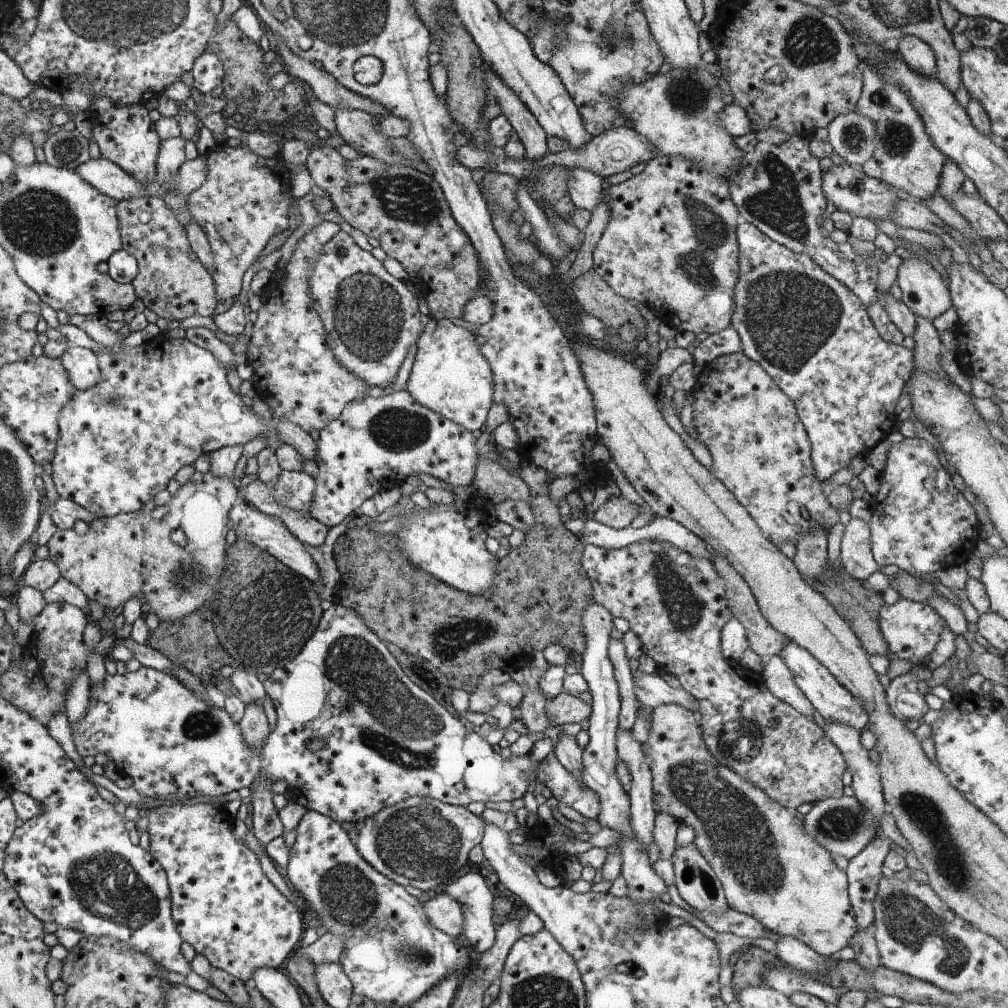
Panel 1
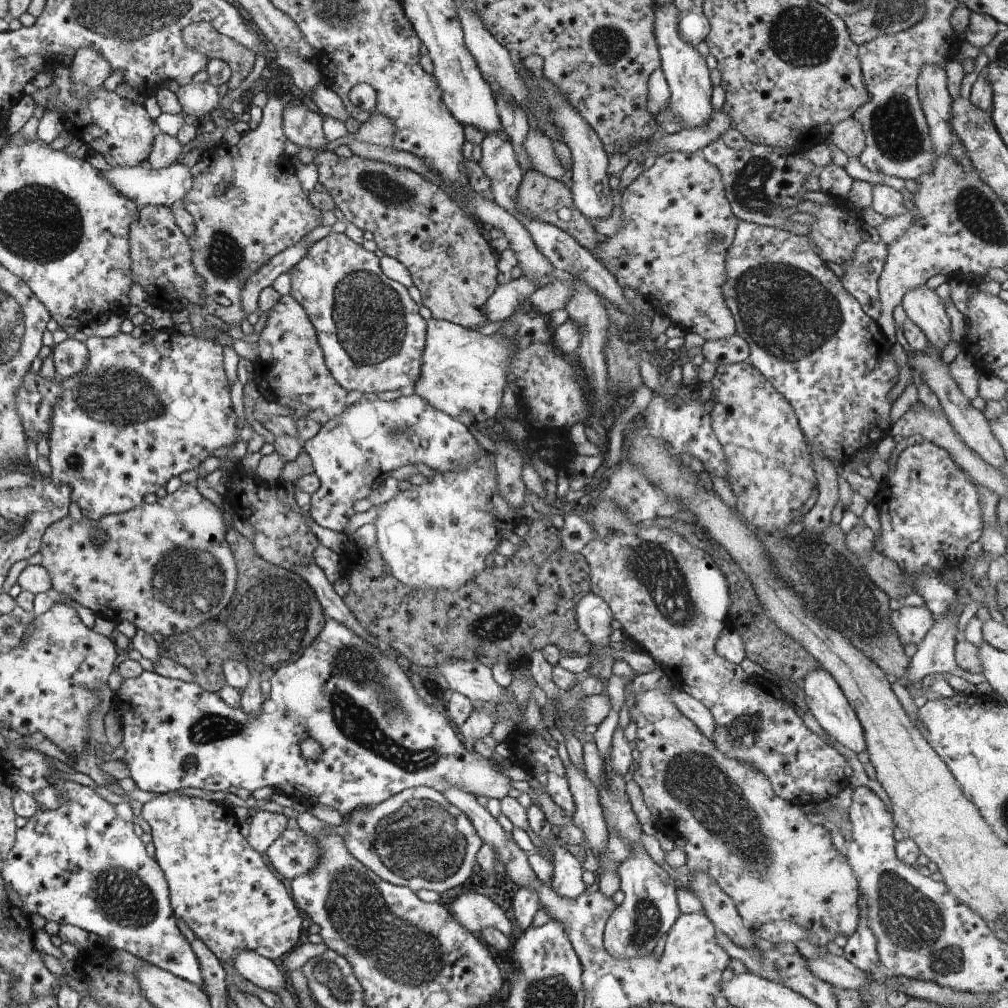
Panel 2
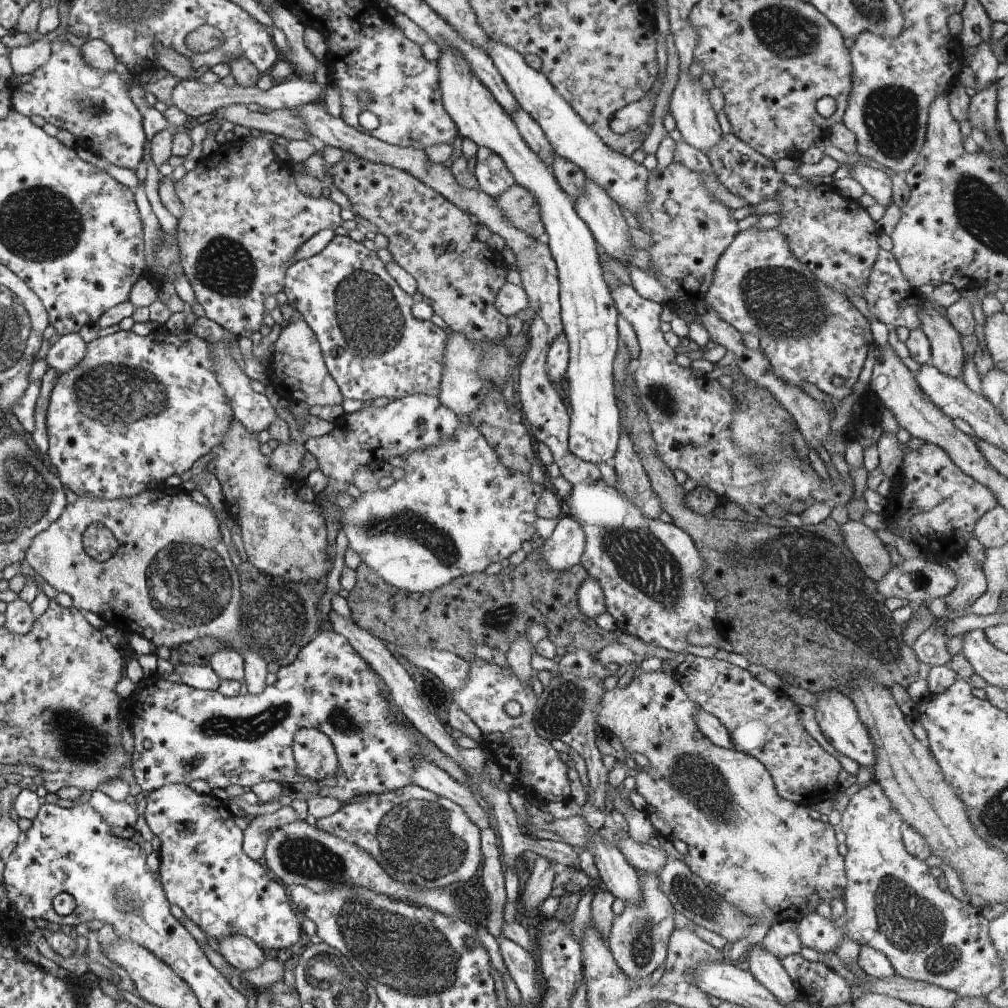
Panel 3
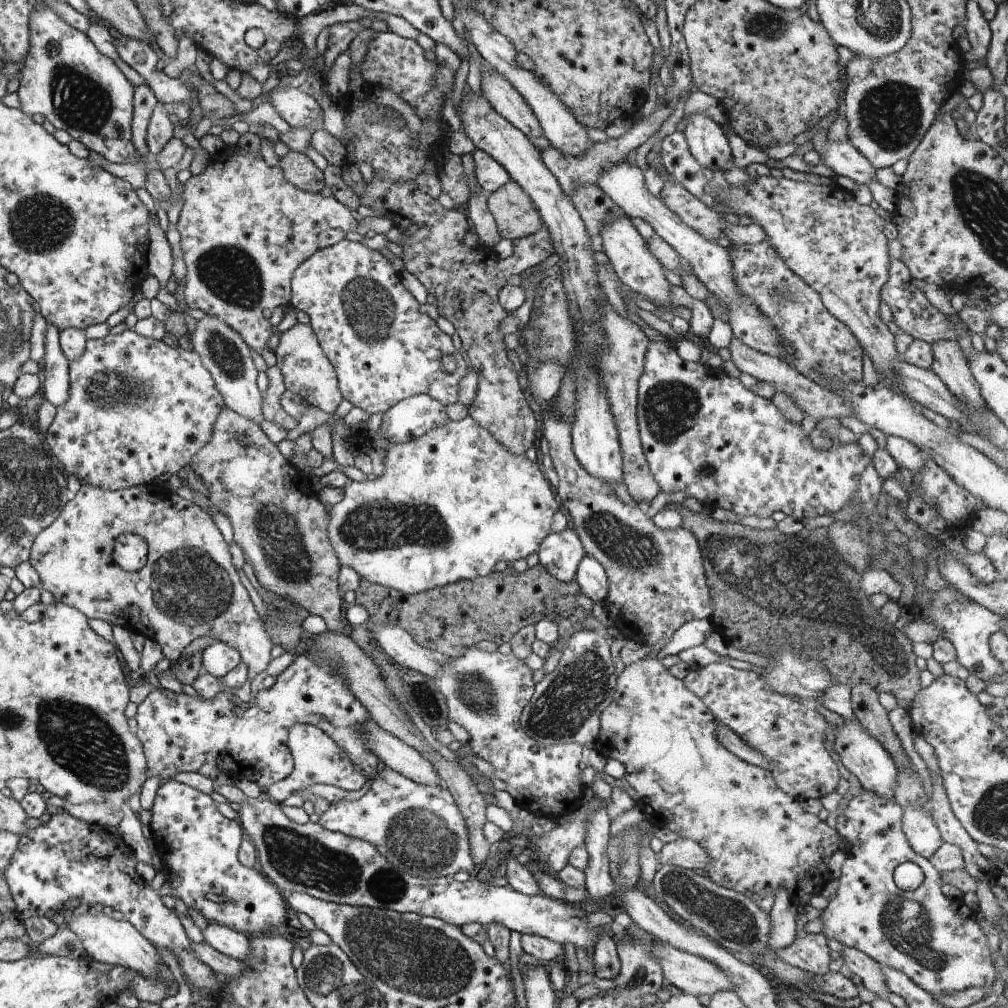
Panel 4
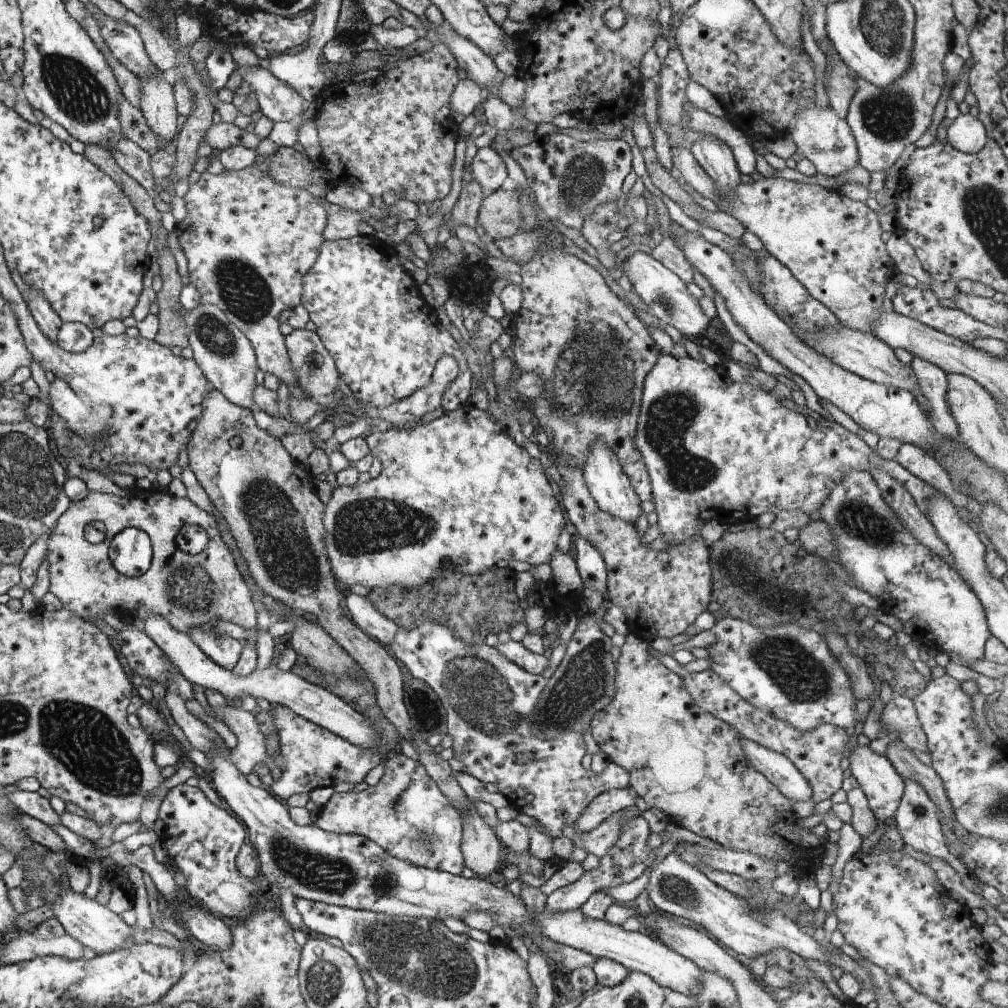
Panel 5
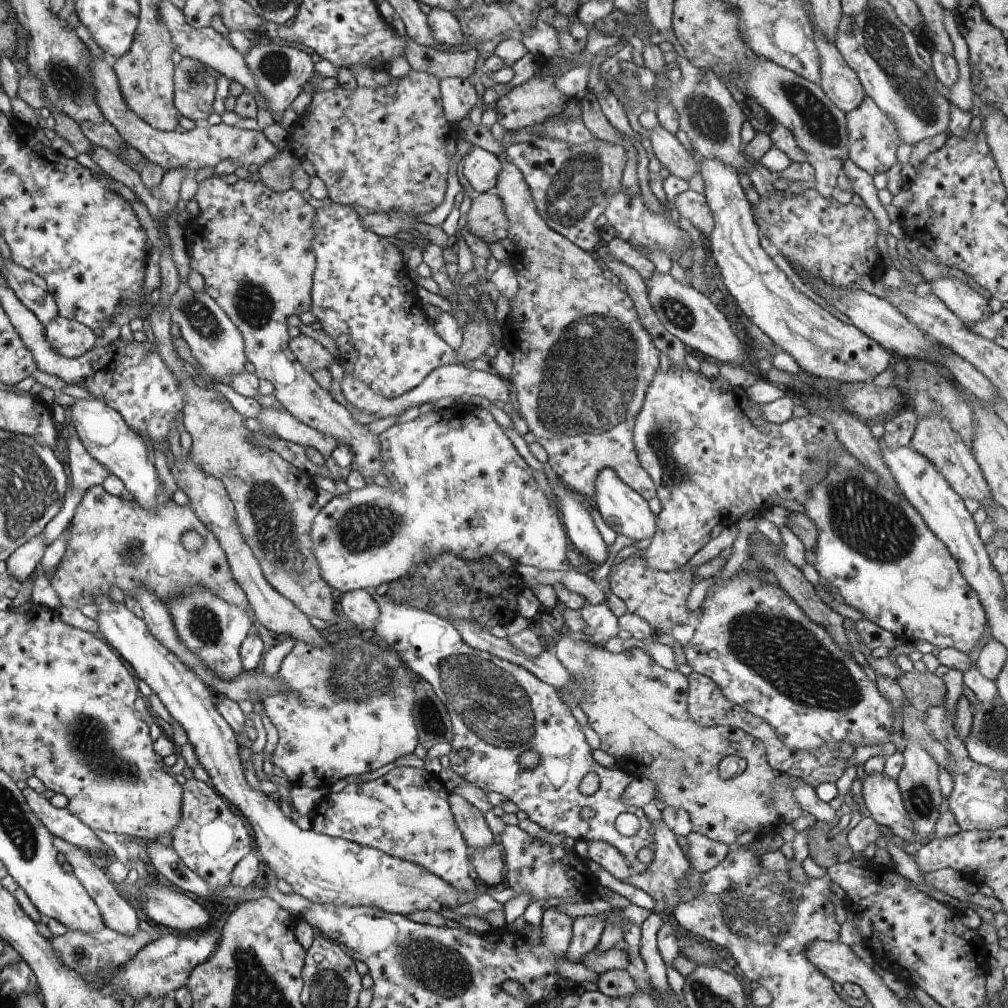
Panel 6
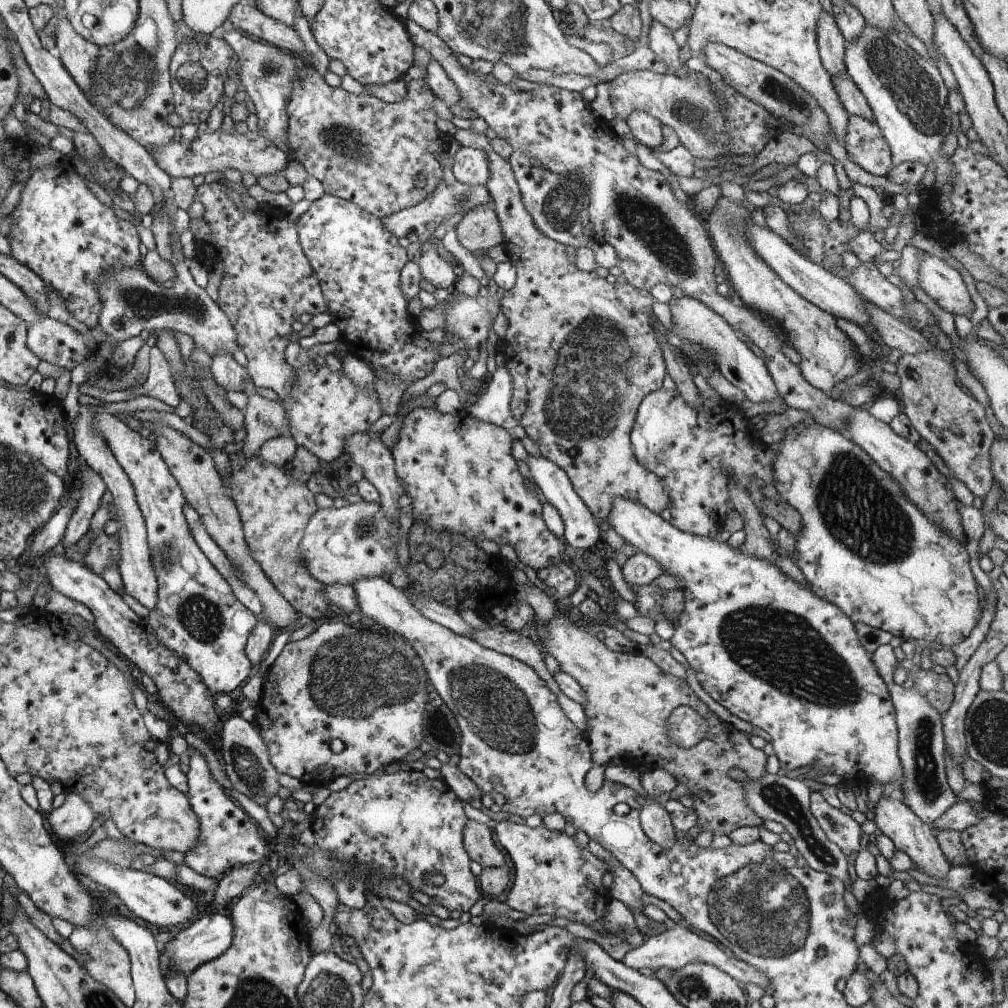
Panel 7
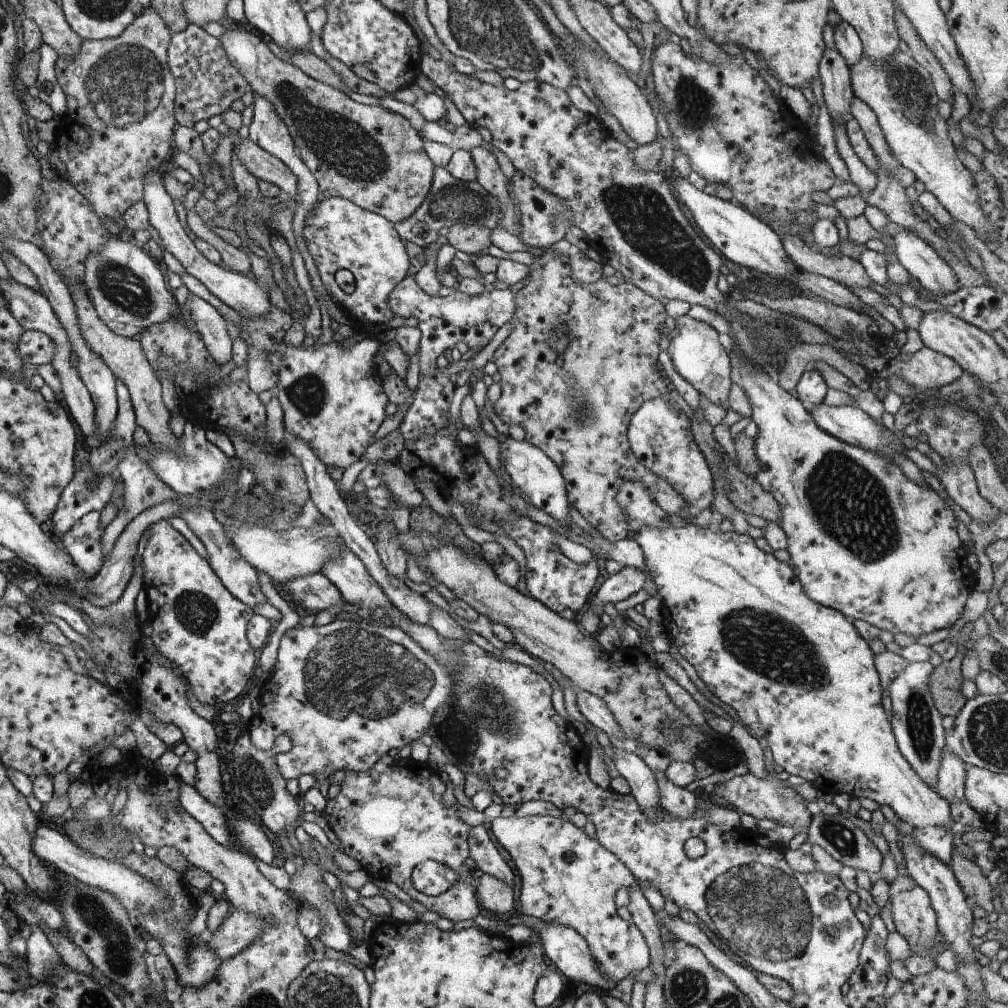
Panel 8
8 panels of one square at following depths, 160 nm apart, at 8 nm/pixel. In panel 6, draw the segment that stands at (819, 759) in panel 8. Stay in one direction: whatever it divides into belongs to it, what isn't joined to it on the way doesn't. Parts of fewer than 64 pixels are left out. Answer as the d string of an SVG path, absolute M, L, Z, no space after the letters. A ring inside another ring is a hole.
M605 468L601 470L595 478L594 504L600 511L604 522L617 534L624 534L628 538L638 541L643 538L652 538L657 526L657 516L655 516L647 500L628 486L614 470ZM741 570L732 576L730 582L725 583L720 588L714 585L708 590L702 607L700 619L693 620L695 627L694 635L684 647L687 664L694 672L703 674L711 678L715 685L722 691L722 694L730 699L735 705L742 706L749 713L763 718L776 731L778 738L792 750L812 750L818 748L822 743L841 744L843 741L858 746L861 740L865 740L868 745L882 745L891 740L892 724L894 716L890 703L880 694L877 685L874 685L862 670L862 667L848 656L827 633L827 630L808 618L808 615L784 592L780 586L765 583L762 576L754 576Z

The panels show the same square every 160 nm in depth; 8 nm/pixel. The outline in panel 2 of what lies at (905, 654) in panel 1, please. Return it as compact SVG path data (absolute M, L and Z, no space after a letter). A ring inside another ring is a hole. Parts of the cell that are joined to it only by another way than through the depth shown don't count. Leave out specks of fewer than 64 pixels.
M904 605L891 612L891 626L898 633L899 641L906 644L920 644L929 633L935 620L928 607L913 607Z

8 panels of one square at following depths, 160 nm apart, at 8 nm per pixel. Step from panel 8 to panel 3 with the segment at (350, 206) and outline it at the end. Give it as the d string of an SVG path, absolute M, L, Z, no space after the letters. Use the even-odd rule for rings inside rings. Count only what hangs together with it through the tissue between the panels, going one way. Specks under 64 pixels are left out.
M334 236L332 242L315 256L308 259L298 260L290 266L285 278L285 286L283 292L288 298L288 307L293 308L299 313L304 321L310 326L310 329L316 334L320 349L323 353L323 360L328 372L334 382L338 384L338 389L342 394L343 400L358 400L363 405L367 401L374 401L375 399L386 397L390 401L406 398L410 395L427 395L430 397L438 397L440 394L440 382L442 382L442 368L444 368L444 350L446 350L446 340L448 333L442 328L435 326L431 321L417 320L412 315L412 306L415 304L412 297L410 297L400 286L396 280L388 274L386 266L382 260L378 258L377 253L368 250L362 243L354 242L349 236ZM332 348L342 348L344 353L341 357L332 356Z

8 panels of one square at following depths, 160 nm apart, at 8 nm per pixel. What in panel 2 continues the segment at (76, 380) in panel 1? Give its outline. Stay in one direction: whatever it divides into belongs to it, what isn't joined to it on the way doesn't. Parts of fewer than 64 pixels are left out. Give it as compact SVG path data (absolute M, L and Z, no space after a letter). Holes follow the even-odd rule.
M72 338L57 344L51 355L58 376L64 380L74 377L82 369L86 369L91 358L89 347Z

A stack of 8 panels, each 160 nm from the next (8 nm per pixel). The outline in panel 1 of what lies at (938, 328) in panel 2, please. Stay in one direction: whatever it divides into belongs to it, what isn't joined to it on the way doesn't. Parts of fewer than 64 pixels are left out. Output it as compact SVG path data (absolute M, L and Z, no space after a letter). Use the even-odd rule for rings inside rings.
M906 258L898 268L902 301L912 313L933 321L953 306L944 278L920 258Z

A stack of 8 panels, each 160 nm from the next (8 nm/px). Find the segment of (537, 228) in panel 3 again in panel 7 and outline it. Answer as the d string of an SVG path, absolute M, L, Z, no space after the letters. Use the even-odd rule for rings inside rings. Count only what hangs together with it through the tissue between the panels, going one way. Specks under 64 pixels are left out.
M478 205L469 210L455 226L457 239L470 252L486 252L504 244L500 221L495 210L488 205Z

